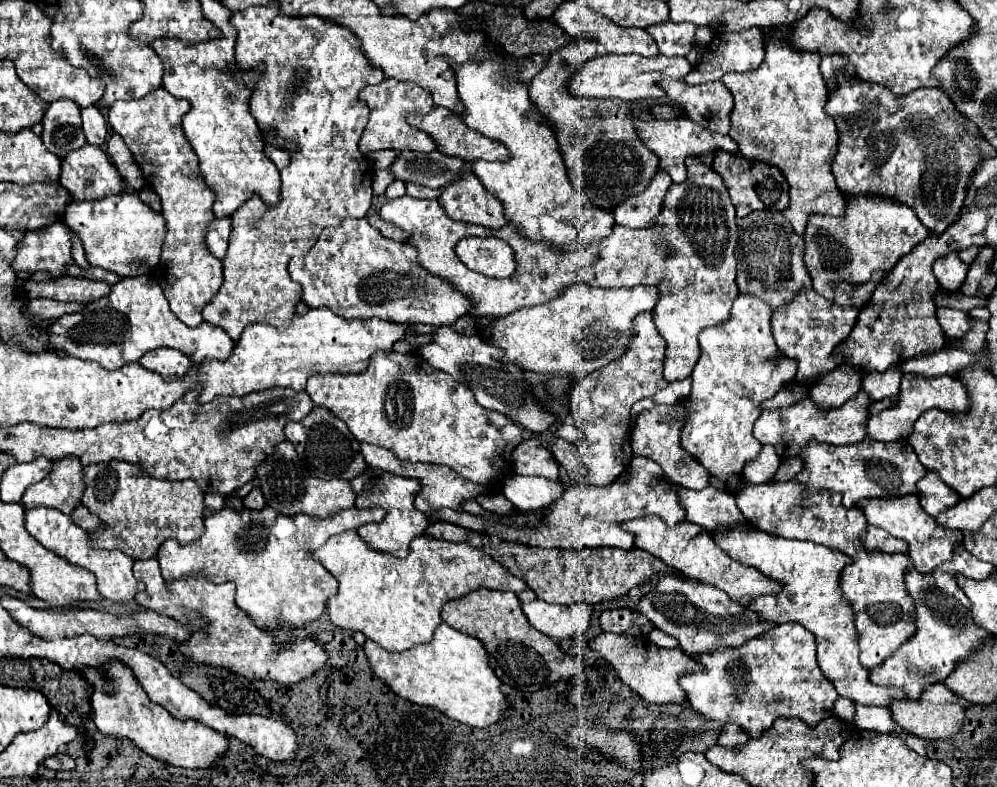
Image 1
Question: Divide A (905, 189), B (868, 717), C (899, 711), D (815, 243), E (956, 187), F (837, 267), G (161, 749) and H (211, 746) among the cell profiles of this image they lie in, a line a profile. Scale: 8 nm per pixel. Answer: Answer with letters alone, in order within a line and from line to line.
A E
B
C
D F
G H

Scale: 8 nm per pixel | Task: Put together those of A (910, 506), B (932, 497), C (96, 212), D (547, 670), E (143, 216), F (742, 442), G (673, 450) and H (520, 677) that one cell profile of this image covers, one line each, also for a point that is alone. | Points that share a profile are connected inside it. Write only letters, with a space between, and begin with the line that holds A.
A
B
C E
D H
F
G

